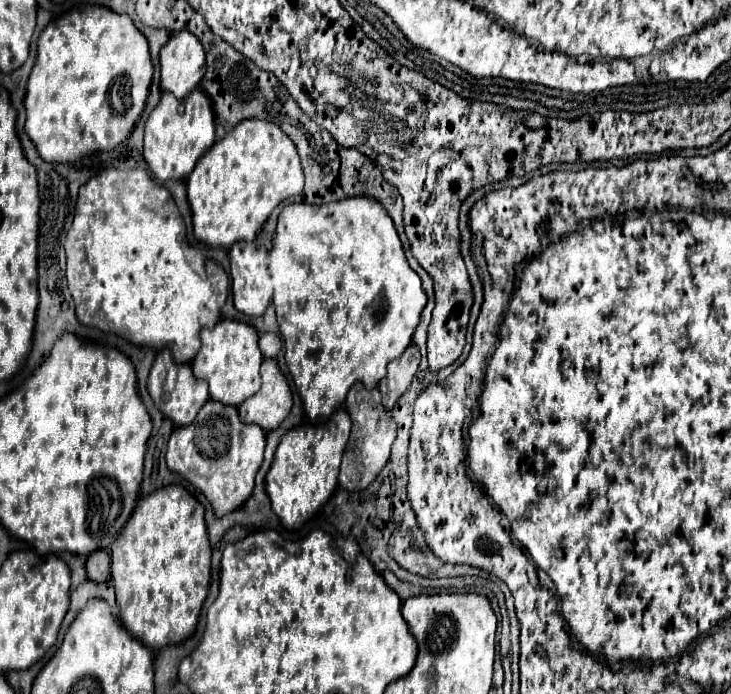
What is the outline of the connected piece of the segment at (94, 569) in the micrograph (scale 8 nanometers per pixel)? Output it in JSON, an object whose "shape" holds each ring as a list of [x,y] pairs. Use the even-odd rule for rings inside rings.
{"shape":[[[94,551],[90,559],[86,559],[88,579],[94,583],[104,583],[110,579],[110,555],[106,551]]]}

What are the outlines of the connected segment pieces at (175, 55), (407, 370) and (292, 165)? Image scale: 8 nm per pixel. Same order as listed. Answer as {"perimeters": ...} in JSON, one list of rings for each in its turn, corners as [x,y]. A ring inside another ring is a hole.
{"perimeters":[[[[186,31],[174,33],[160,51],[160,85],[164,91],[184,99],[200,85],[204,67],[206,59],[200,41],[194,35],[186,35]]],[[[410,345],[402,357],[388,363],[388,375],[386,375],[386,391],[382,387],[382,405],[386,411],[394,407],[394,403],[404,395],[408,385],[412,383],[412,377],[420,363],[420,351],[416,345]]],[[[244,119],[222,141],[214,143],[214,147],[206,151],[206,155],[202,155],[194,171],[188,175],[186,187],[192,207],[194,237],[208,247],[230,249],[236,241],[252,241],[280,201],[302,193],[304,173],[300,167],[296,145],[278,125],[260,119]]]]}

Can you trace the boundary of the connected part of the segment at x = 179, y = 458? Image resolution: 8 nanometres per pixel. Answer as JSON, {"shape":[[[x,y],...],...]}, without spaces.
{"shape":[[[208,401],[190,427],[176,427],[168,441],[166,463],[170,471],[188,479],[212,505],[218,517],[238,509],[254,489],[256,471],[262,465],[266,433],[262,427],[246,425],[238,417],[238,409]]]}

